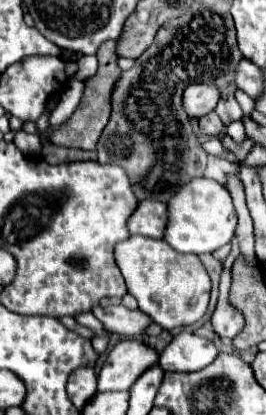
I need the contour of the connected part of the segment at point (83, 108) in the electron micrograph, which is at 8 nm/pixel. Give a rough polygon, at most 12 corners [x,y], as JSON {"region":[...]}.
{"region":[[115,45],[97,51],[71,119],[51,133],[55,145],[95,149],[109,121],[119,75]]}

